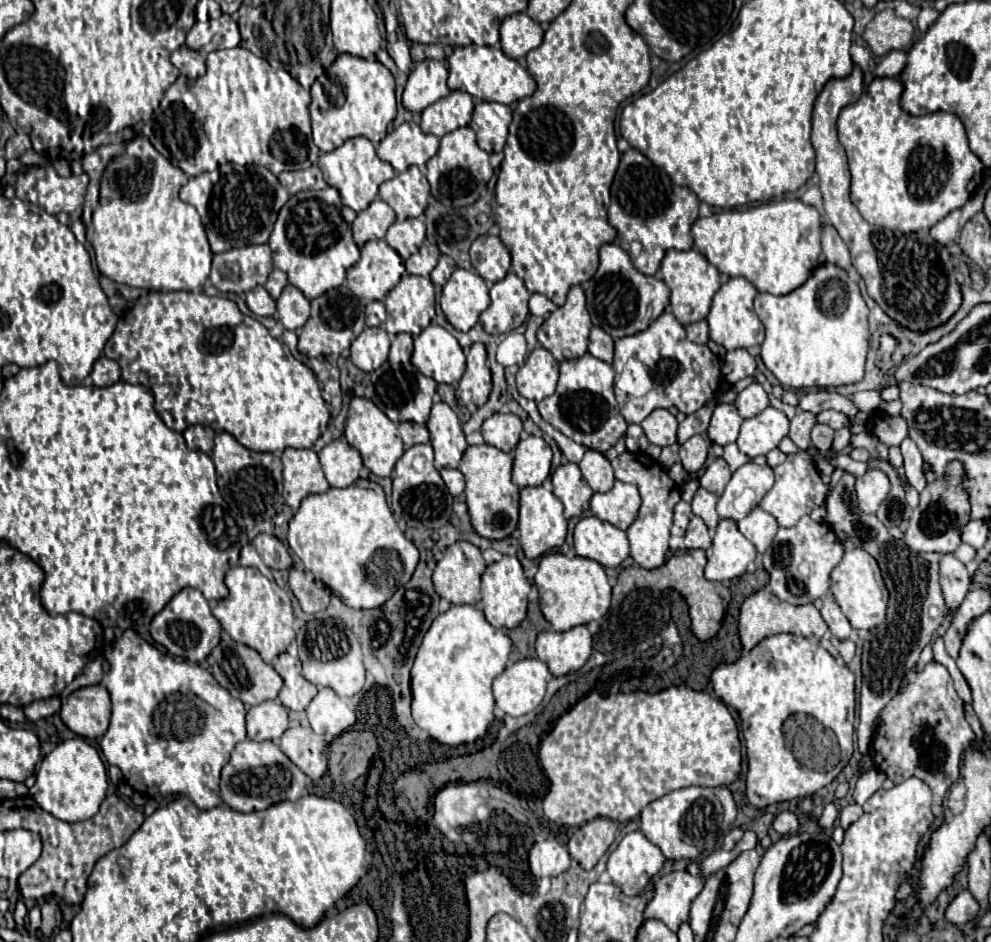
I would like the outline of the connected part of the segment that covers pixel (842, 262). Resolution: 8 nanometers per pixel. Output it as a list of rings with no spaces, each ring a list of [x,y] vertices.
[[[822,222],[822,256],[826,262],[838,264],[840,268],[848,270],[850,266],[850,250],[846,248],[846,242],[834,232],[834,226],[830,222]]]

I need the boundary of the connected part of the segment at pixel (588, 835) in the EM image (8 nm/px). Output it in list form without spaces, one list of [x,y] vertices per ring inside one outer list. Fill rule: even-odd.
[[[594,818],[582,824],[568,840],[570,856],[584,868],[592,870],[602,854],[610,848],[616,836],[616,822],[608,818]]]

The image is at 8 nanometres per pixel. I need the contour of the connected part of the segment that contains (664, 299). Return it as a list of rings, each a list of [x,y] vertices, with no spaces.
[[[616,242],[604,244],[600,248],[600,266],[596,274],[588,280],[586,306],[592,316],[592,324],[600,326],[614,340],[622,336],[632,336],[646,330],[668,306],[670,288],[656,276],[646,276],[632,266],[630,256],[616,246]]]

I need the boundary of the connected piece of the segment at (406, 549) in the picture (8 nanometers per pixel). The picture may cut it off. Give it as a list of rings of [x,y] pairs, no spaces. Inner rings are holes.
[[[356,482],[356,486],[330,488],[324,494],[306,496],[290,520],[288,545],[316,580],[322,580],[346,606],[356,610],[382,606],[402,584],[410,580],[418,564],[418,548],[404,538],[388,508],[384,490],[372,482]]]

